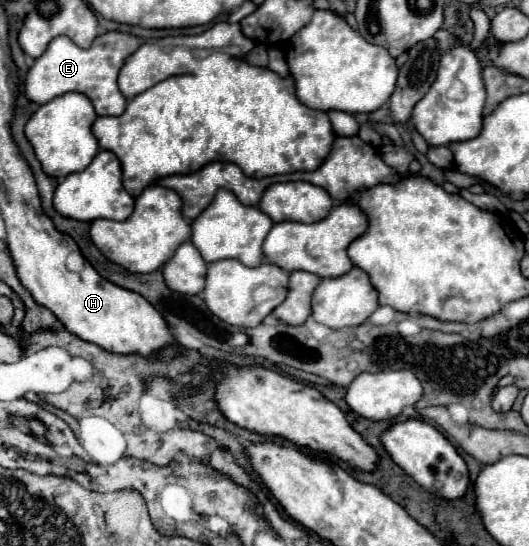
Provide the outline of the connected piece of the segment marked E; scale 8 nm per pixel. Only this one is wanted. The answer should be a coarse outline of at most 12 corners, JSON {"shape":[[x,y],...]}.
{"shape":[[105,32],[83,50],[55,38],[25,78],[37,104],[85,94],[121,116],[117,76],[141,38]]}

